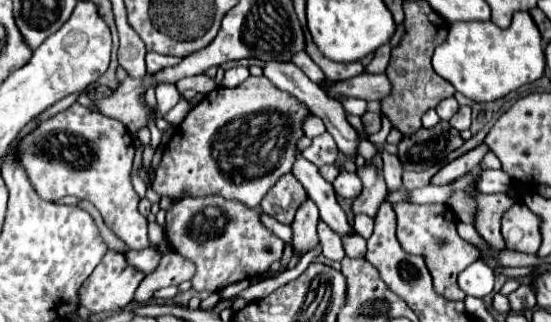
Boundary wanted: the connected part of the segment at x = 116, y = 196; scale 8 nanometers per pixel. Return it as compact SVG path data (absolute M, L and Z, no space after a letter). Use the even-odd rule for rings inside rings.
M74 103L24 135L16 145L16 155L32 187L44 201L56 201L66 195L86 199L102 213L106 225L124 239L130 249L152 247L146 231L146 217L138 213L140 197L130 183L134 143L120 121L92 113Z

